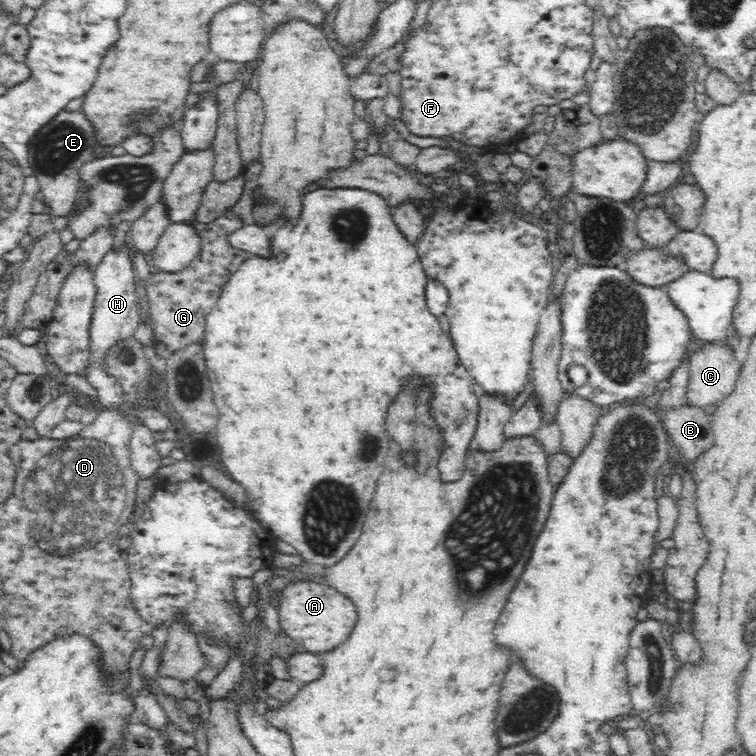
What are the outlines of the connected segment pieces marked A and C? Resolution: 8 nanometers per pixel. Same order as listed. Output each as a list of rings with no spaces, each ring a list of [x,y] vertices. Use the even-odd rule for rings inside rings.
[[[319,580],[286,584],[280,592],[277,608],[281,630],[286,631],[286,635],[298,643],[301,650],[314,654],[334,650],[346,642],[358,620],[358,613],[350,599]]]
[[[725,341],[704,343],[690,358],[690,384],[686,388],[686,404],[704,408],[724,400],[734,390],[740,371],[741,364]]]

